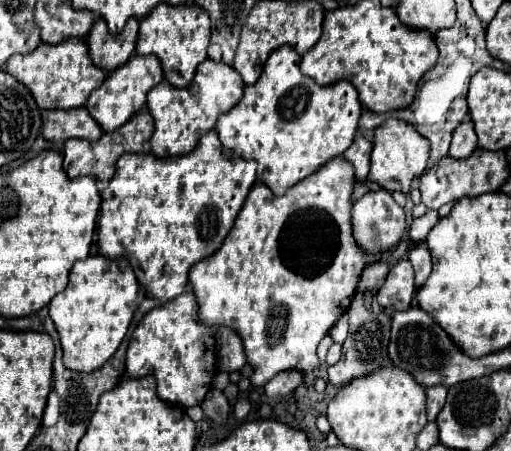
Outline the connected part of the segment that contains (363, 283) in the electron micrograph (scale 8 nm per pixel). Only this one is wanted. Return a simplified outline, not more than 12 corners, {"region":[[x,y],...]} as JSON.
{"region":[[384,261],[368,265],[358,281],[358,293],[368,293],[388,273]]}

